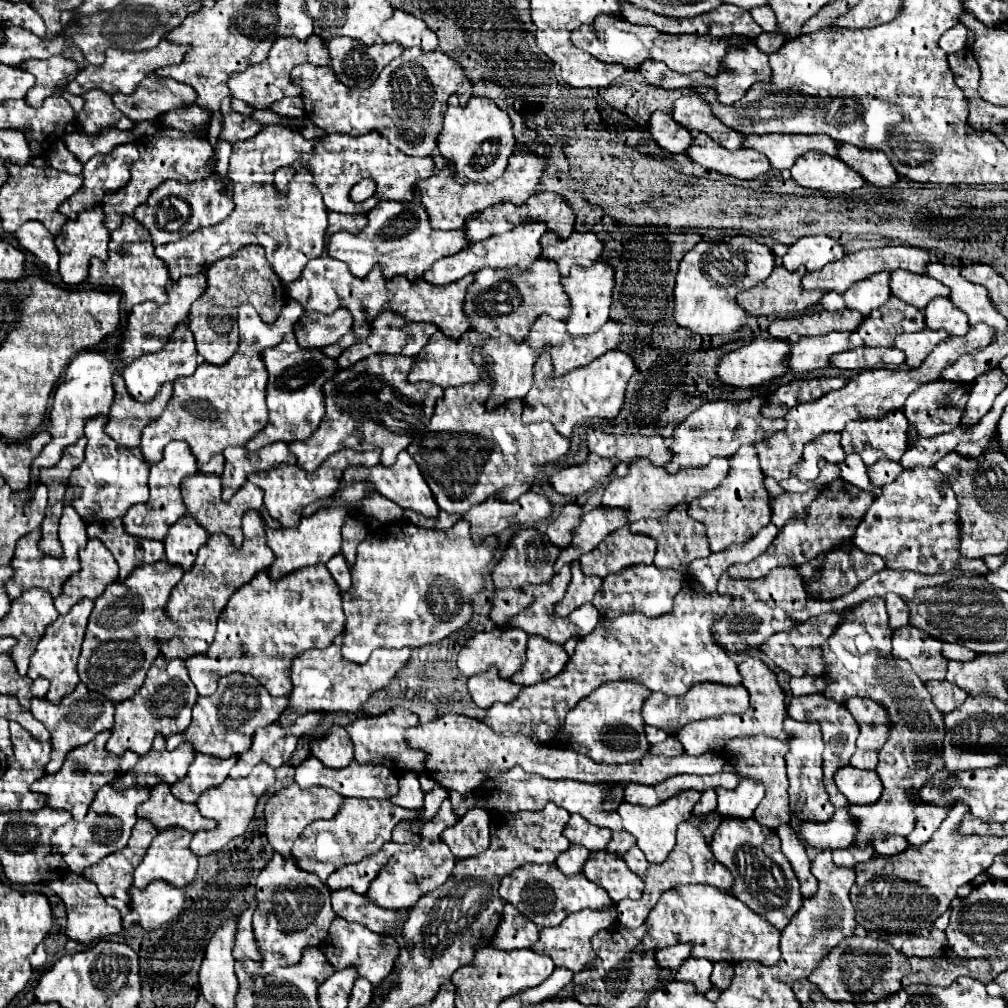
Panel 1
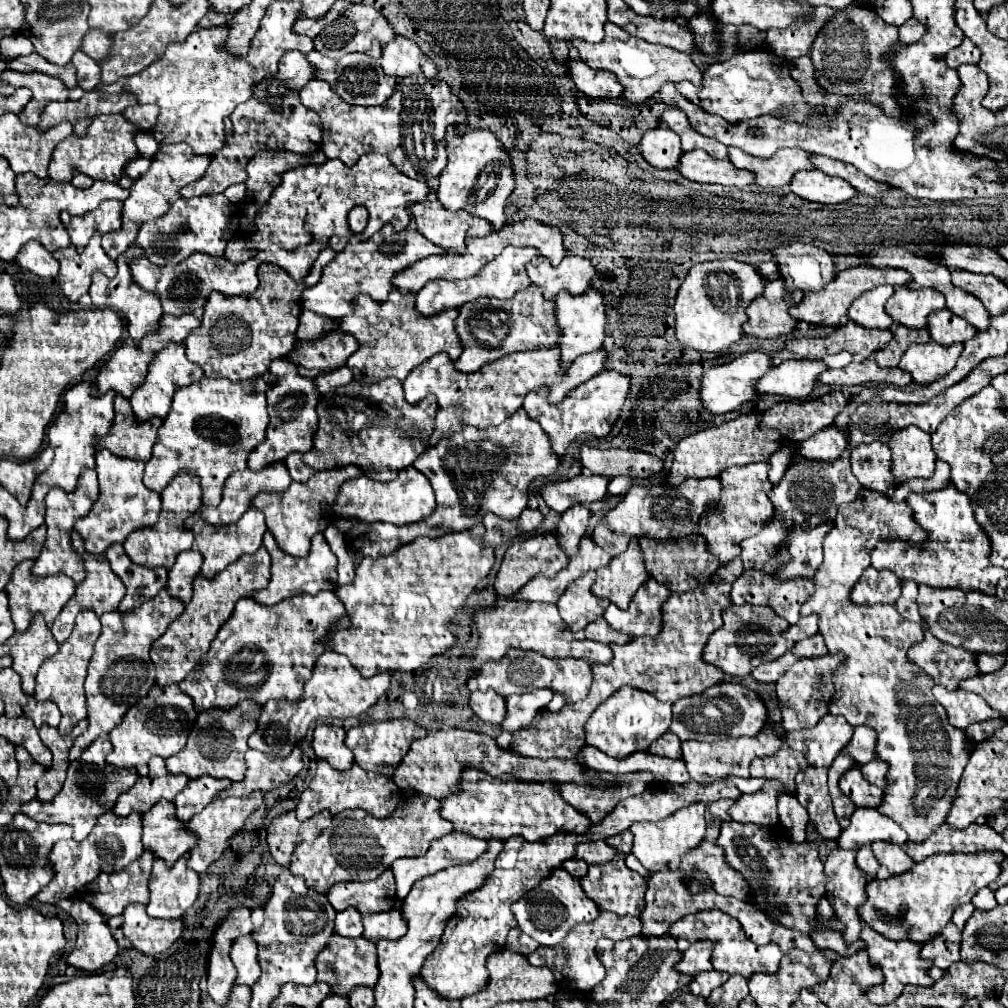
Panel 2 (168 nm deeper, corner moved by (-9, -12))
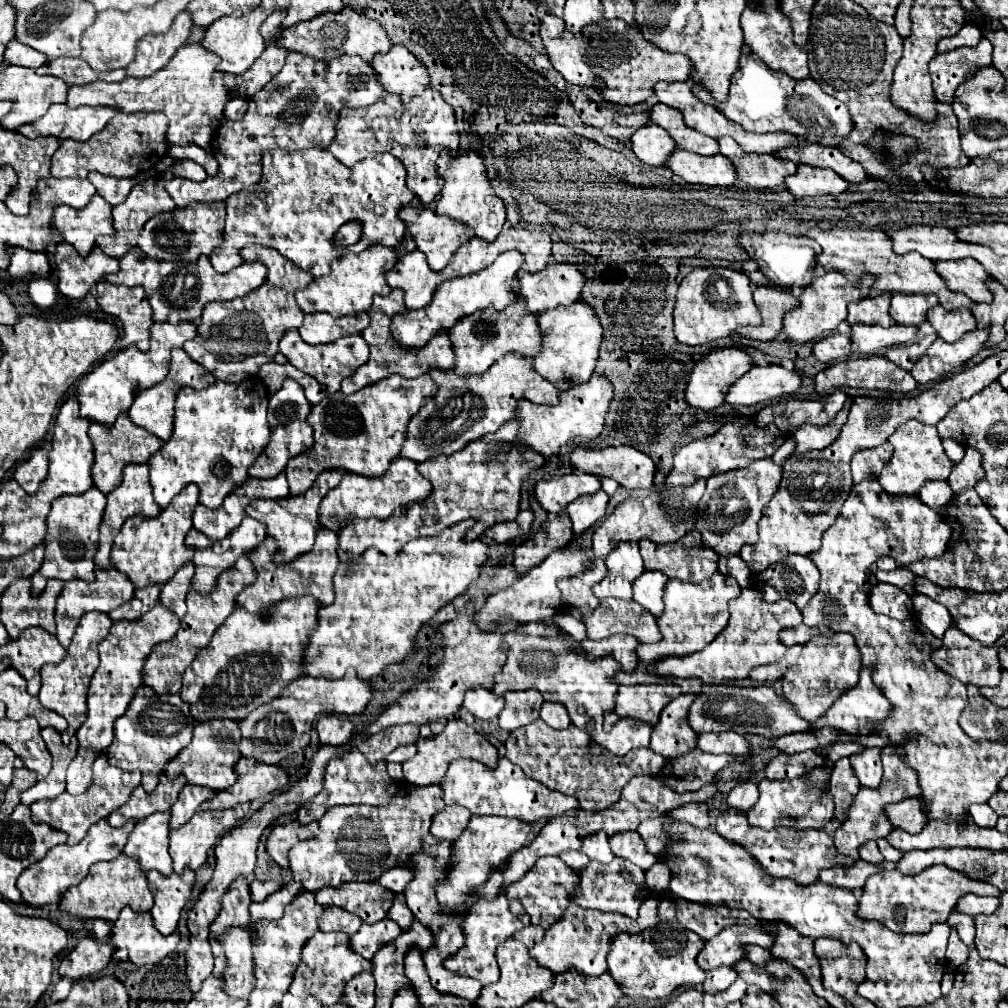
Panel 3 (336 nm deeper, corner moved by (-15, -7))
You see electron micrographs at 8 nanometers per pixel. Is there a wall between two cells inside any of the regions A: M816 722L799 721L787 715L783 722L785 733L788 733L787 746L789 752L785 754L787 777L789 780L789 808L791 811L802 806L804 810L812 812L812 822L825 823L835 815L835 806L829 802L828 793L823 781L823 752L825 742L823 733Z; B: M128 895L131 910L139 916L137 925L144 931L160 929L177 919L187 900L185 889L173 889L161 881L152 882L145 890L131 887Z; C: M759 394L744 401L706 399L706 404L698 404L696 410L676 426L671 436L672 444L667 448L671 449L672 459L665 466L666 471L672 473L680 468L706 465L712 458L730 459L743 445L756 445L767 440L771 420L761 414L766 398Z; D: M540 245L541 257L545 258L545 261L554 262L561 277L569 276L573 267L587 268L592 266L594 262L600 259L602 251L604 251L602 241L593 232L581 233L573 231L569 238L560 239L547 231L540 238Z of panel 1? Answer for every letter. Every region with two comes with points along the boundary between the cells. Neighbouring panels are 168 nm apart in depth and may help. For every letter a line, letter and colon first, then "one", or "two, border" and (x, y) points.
A: one
B: one
C: one
D: one

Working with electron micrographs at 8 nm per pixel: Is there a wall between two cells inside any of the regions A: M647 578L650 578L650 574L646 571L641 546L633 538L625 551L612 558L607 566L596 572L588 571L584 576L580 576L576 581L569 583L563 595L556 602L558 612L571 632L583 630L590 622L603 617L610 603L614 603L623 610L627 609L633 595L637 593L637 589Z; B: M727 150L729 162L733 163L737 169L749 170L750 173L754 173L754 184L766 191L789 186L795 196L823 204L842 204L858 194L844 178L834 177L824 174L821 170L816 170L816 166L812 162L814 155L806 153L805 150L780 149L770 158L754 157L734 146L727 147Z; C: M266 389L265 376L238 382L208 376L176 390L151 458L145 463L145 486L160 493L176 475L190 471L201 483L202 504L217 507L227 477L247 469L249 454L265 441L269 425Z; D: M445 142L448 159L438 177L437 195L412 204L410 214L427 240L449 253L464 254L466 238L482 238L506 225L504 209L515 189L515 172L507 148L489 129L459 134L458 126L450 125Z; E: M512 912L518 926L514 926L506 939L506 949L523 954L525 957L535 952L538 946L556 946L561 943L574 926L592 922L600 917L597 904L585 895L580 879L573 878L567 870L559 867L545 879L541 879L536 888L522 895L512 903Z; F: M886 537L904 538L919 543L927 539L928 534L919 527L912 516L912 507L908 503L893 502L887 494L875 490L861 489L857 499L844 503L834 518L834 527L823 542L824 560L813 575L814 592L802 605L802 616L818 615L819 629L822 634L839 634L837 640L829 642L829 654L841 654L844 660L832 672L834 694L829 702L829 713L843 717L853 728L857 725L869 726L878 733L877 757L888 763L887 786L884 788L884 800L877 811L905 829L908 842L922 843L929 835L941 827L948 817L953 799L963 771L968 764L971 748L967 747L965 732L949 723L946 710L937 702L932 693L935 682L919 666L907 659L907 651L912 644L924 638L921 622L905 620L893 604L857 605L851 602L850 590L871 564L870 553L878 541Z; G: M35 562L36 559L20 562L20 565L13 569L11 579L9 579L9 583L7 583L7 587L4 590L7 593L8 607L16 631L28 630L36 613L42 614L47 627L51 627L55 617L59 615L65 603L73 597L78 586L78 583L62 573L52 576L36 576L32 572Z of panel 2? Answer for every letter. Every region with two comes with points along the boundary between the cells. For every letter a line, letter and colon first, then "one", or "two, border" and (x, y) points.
A: two, border (595, 572), (595, 578), (590, 590), (597, 596), (604, 597), (610, 602)
B: two, border (815, 169), (799, 170), (791, 178), (789, 185)
C: one
D: two, border (436, 196), (447, 209), (462, 209), (483, 218), (490, 225), (491, 231)
E: two, border (517, 926), (529, 936), (539, 945)
F: one
G: one

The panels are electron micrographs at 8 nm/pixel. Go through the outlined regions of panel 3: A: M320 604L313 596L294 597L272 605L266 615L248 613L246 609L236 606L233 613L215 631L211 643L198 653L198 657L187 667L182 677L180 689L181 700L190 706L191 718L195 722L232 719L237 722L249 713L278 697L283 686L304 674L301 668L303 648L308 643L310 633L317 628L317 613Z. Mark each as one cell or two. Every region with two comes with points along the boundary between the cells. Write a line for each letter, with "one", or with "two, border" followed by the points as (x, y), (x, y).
A: one

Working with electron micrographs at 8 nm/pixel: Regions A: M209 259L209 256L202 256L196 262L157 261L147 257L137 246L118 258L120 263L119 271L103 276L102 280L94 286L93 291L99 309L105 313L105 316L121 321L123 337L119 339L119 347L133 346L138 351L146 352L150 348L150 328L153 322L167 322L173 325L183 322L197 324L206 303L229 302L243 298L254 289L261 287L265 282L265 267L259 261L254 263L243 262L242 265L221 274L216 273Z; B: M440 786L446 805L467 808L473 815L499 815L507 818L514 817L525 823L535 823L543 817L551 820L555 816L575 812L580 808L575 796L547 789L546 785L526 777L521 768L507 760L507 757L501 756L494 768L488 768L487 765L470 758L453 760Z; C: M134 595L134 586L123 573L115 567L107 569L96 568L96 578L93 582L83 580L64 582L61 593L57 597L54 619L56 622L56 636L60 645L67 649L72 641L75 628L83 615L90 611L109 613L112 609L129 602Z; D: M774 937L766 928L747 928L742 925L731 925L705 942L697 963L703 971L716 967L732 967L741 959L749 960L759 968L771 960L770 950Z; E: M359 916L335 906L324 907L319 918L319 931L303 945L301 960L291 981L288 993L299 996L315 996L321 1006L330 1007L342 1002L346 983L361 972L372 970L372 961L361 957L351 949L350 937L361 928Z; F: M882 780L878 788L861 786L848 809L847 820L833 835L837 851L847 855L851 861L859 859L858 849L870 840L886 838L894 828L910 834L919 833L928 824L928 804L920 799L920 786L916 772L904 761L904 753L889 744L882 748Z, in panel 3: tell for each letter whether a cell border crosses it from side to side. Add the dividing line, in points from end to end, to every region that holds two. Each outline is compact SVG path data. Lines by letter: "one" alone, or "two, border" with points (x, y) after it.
A: two, border (101, 281), (127, 286), (139, 285), (145, 293), (151, 309), (151, 318), (154, 321)
B: one
C: one
D: two, border (769, 950), (761, 945), (750, 944), (744, 948), (743, 956), (745, 958)
E: two, border (319, 930), (342, 931), (349, 937)
F: two, border (919, 798), (905, 798), (889, 804), (884, 809), (885, 815), (894, 827)

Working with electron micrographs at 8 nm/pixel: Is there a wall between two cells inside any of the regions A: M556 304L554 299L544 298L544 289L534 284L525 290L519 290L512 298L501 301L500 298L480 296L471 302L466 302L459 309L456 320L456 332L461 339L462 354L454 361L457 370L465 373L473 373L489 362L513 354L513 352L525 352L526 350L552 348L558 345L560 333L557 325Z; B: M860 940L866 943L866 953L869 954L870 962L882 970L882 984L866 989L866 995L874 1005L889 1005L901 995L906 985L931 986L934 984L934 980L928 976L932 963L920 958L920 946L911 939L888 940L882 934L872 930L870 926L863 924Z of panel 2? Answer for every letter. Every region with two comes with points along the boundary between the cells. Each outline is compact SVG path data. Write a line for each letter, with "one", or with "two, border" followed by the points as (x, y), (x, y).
A: one
B: one

